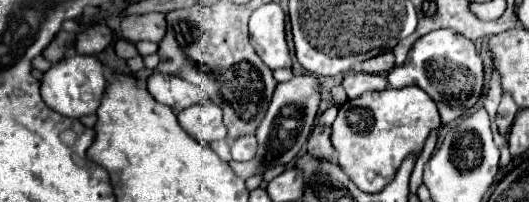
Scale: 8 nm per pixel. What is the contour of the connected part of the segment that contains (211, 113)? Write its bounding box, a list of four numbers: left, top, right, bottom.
[181,100,227,144]

